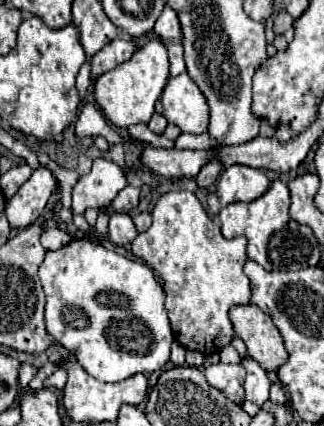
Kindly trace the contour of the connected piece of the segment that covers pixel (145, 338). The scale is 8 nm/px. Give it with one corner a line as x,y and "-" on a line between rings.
74,239
68,245
46,251
38,277
46,293
46,329
68,349
88,375
102,383
124,381
136,373
150,375
164,369
170,359
170,345
174,335
164,309
164,291
154,277
154,271
142,263
132,261
116,251
108,251
98,243

